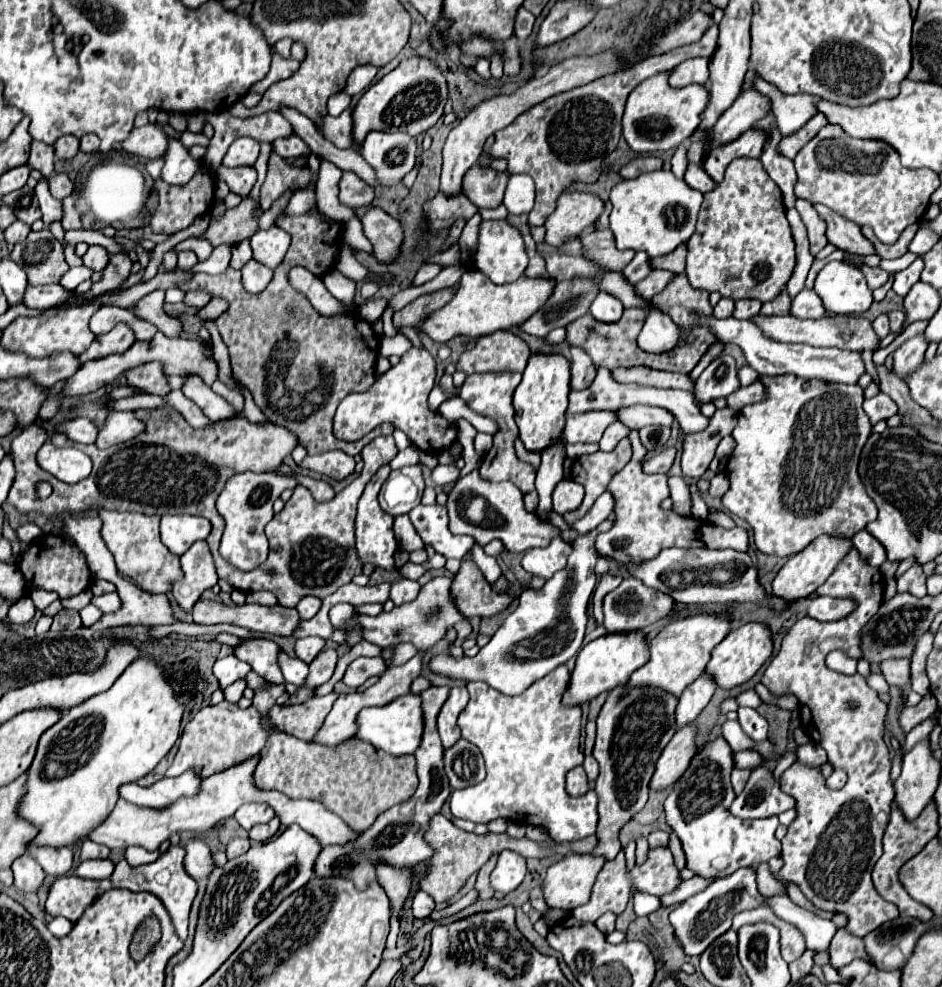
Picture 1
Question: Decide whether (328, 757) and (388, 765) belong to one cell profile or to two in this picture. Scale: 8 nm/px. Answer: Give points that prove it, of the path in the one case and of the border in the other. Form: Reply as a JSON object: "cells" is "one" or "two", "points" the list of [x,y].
{"cells":"one","points":[[358,756]]}

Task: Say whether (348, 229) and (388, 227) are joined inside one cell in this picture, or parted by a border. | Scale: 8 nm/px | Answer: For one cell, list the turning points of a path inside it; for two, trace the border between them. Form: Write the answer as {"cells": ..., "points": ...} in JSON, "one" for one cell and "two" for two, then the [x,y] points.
{"cells":"two","points":[[360,218],[365,236],[371,241],[371,244],[373,245],[374,254]]}

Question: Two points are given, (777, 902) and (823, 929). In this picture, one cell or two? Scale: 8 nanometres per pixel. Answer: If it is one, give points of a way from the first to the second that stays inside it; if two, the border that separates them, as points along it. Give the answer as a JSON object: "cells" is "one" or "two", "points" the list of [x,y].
{"cells":"one","points":[[799,916]]}

